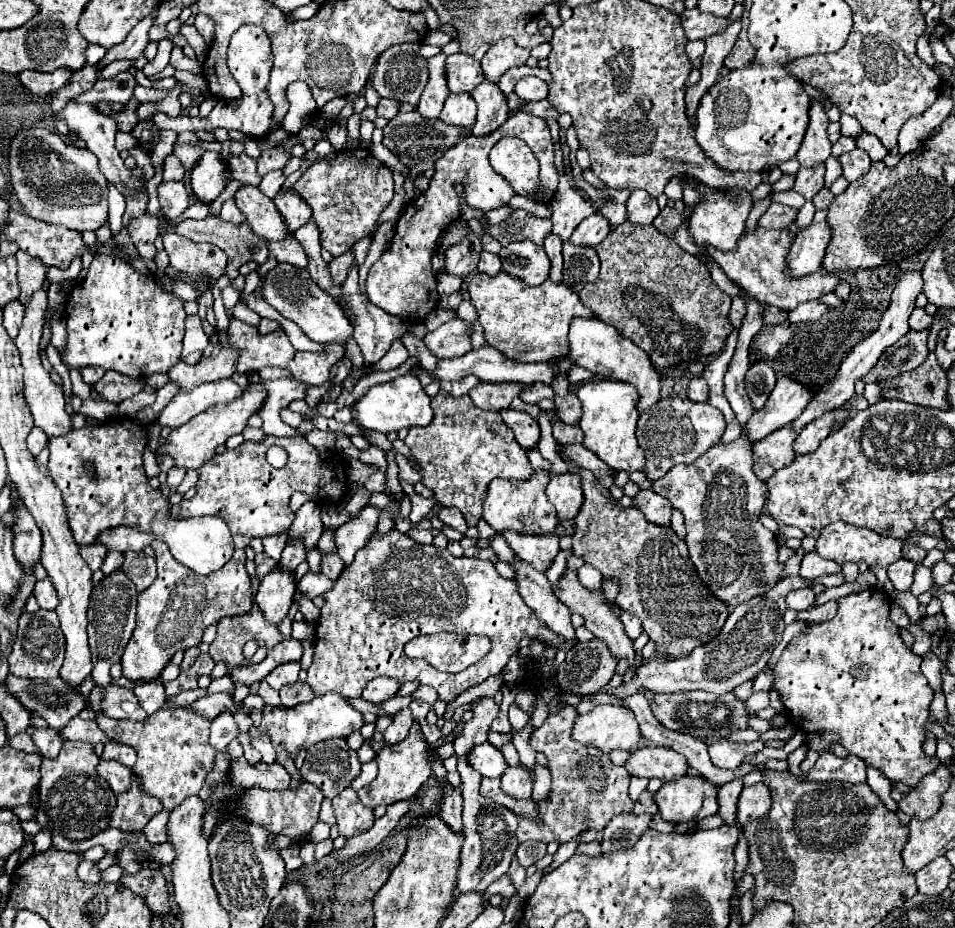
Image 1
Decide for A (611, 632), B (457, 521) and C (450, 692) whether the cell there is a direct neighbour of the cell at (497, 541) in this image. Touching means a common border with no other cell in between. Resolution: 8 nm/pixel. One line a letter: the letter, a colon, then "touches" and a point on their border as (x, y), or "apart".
A: touches (562, 602)
B: apart
C: touches (535, 613)

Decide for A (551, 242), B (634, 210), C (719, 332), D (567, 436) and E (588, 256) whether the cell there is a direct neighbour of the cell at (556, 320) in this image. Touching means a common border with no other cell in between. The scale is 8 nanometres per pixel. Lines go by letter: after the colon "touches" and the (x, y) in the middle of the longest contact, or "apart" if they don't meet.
A: touches (554, 281)
B: apart
C: touches (584, 304)
D: apart
E: touches (569, 288)

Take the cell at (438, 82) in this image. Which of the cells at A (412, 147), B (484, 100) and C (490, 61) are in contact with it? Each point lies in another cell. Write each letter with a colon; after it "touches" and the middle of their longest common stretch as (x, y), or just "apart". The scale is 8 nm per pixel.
A: touches (424, 116)
B: apart
C: apart

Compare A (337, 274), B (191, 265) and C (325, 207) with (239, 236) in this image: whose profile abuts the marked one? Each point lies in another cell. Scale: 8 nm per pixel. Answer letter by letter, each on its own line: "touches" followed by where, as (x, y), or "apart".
A: apart
B: touches (202, 241)
C: apart

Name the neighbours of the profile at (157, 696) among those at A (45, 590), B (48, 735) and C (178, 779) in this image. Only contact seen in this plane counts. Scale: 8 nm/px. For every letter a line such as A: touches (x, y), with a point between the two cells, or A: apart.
A: apart
B: apart
C: touches (155, 711)

